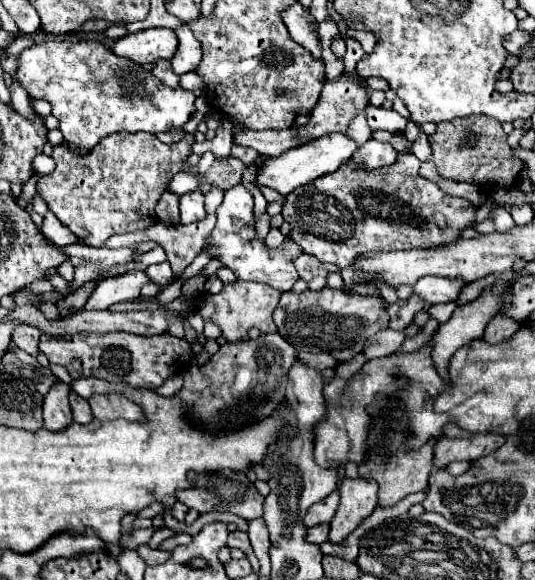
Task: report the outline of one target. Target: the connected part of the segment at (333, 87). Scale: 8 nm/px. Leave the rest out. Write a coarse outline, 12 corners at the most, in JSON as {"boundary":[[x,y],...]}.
{"boundary":[[325,81],[301,139],[345,131],[367,109],[369,87]]}

